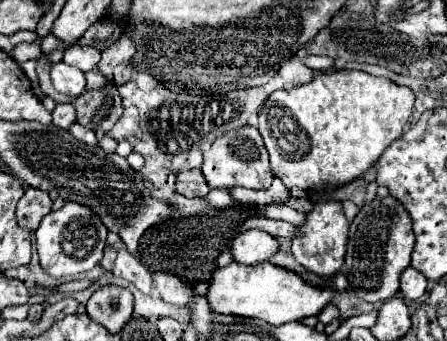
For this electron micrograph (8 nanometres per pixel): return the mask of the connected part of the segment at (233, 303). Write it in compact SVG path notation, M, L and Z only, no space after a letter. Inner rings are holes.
M231 262L229 266L217 268L209 280L207 302L215 314L233 314L243 318L261 318L269 324L285 324L293 320L303 320L307 316L319 316L323 306L333 298L335 290L345 290L349 286L346 276L337 274L327 280L333 288L315 288L305 284L295 272L279 268L271 262L257 266L243 266Z

